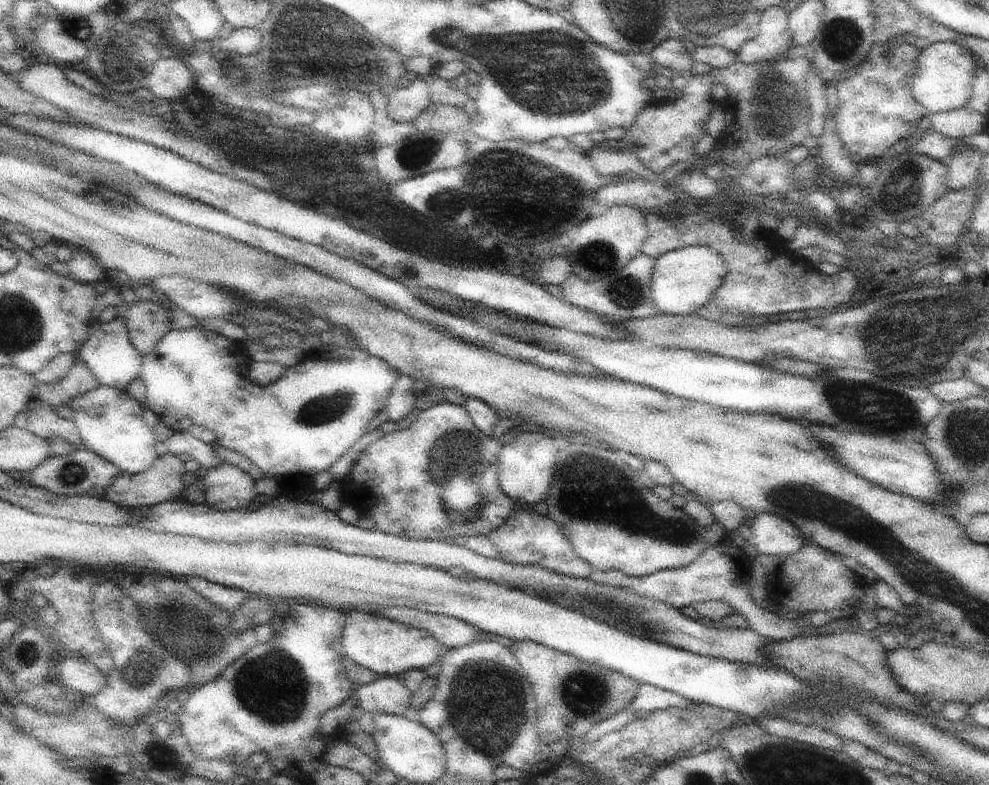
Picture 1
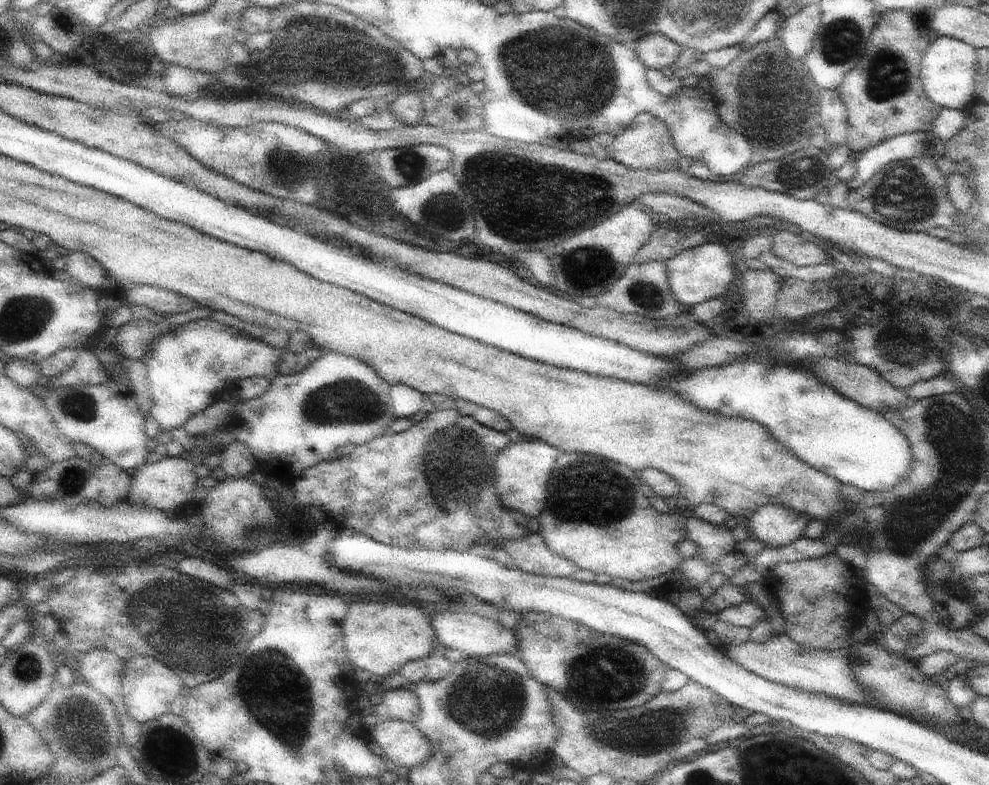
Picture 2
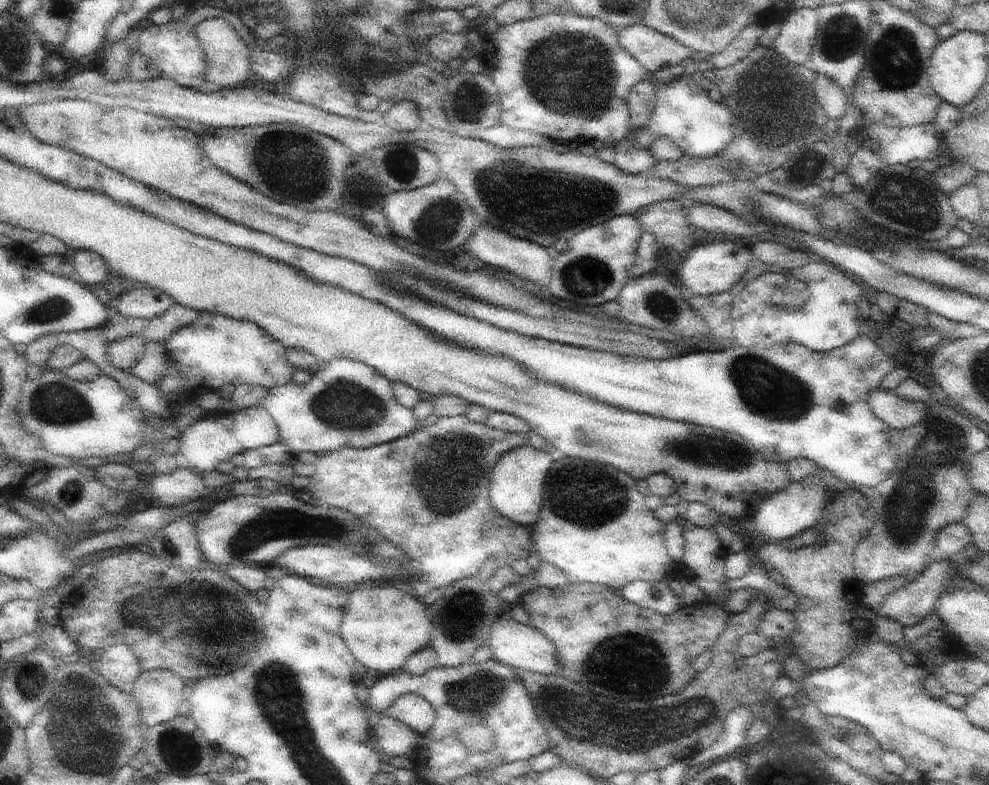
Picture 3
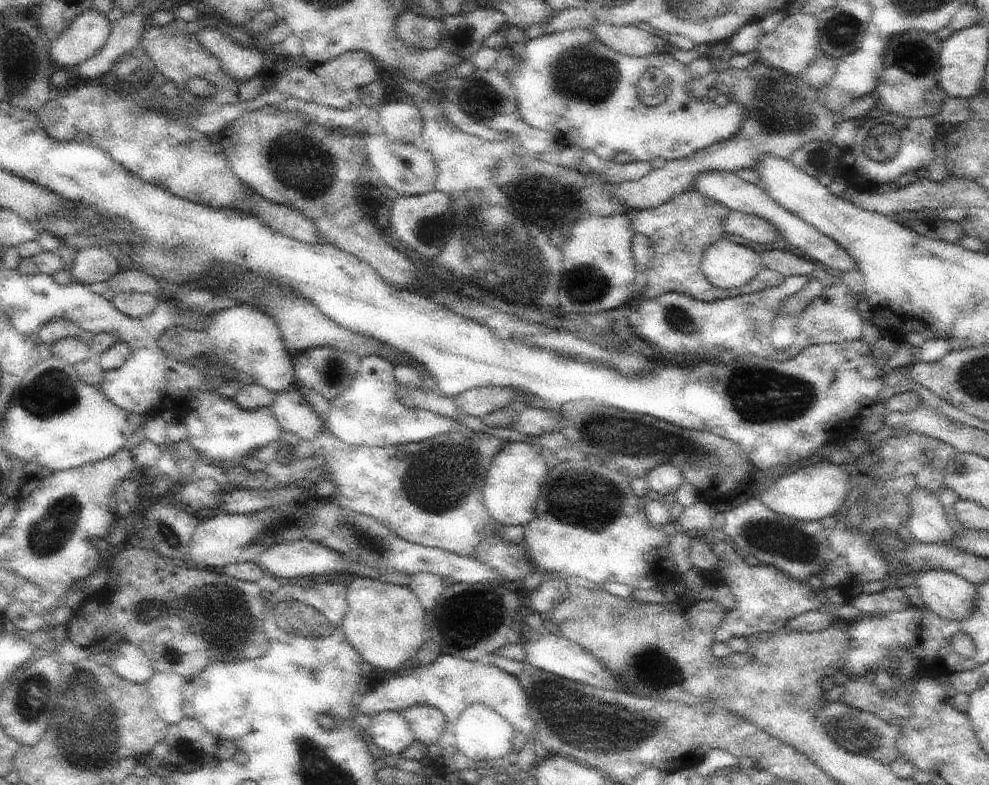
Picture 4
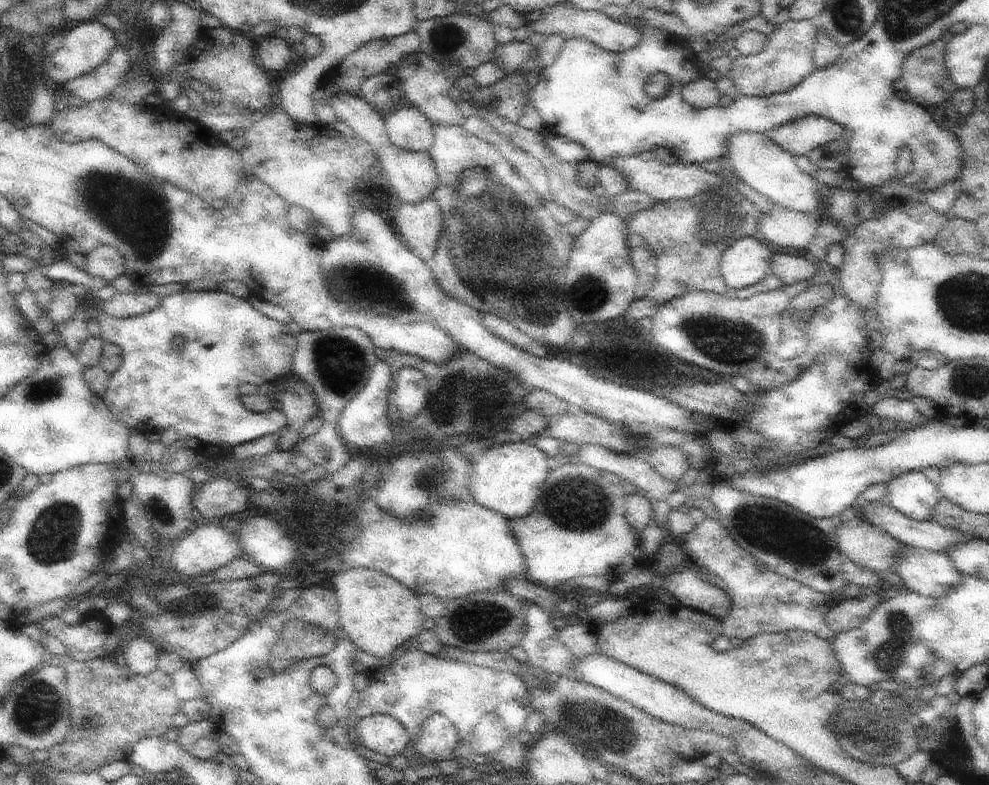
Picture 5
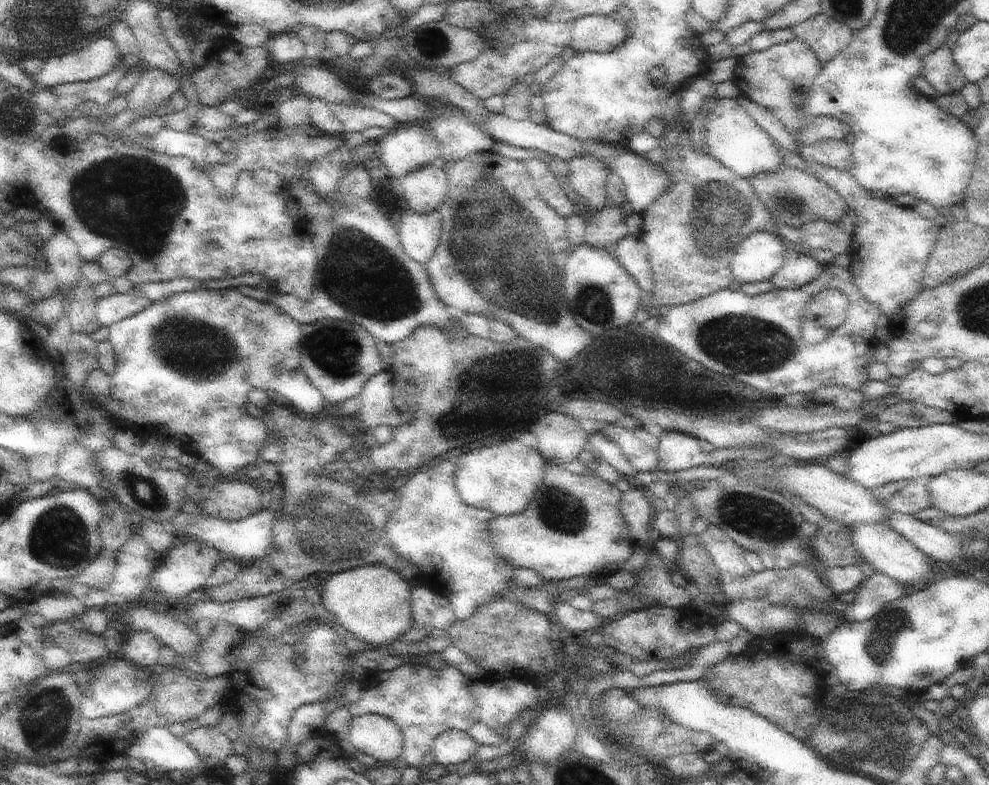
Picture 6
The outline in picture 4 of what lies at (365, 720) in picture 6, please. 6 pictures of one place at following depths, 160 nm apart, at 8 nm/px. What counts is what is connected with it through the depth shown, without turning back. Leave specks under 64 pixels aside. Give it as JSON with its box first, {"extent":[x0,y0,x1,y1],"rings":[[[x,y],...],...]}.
{"extent":[367,710,415,755],"rings":[[[398,710],[382,711],[374,716],[367,733],[376,745],[390,755],[399,755],[415,740],[410,725]]]}

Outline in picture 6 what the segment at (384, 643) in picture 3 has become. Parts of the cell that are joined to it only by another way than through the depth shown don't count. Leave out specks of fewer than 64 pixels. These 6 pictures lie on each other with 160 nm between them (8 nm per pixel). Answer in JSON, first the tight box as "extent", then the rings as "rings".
{"extent":[321,563,413,644],"rings":[[[382,563],[333,574],[323,586],[321,605],[360,640],[380,644],[395,642],[413,626],[411,586],[407,580]]]}

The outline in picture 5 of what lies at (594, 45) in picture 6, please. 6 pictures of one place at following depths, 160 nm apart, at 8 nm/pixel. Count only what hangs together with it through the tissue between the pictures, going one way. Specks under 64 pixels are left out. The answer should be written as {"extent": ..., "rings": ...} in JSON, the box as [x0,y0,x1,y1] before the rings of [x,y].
{"extent":[527,5,641,53],"rings":[[[556,5],[546,10],[541,10],[531,15],[530,22],[527,22],[535,33],[560,34],[564,40],[571,38],[585,38],[592,44],[604,50],[621,53],[638,46],[641,41],[641,29],[629,22],[619,22],[619,20],[608,17],[602,11],[585,11],[576,8],[567,8],[564,5]]]}

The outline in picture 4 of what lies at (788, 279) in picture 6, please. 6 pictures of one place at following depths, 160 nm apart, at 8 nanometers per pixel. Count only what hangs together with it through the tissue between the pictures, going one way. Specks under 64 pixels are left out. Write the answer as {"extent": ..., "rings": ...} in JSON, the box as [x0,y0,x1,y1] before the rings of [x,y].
{"extent":[760,249,817,278],"rings":[[[784,249],[763,250],[760,253],[764,267],[779,272],[785,277],[804,275],[811,278],[817,270],[816,264],[804,257],[798,257]]]}

